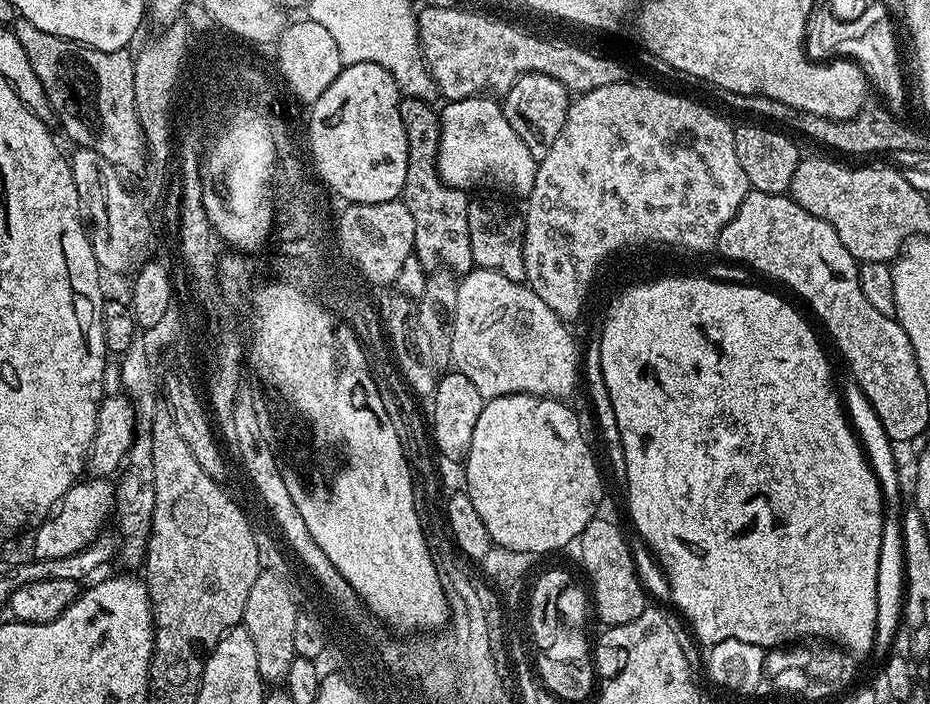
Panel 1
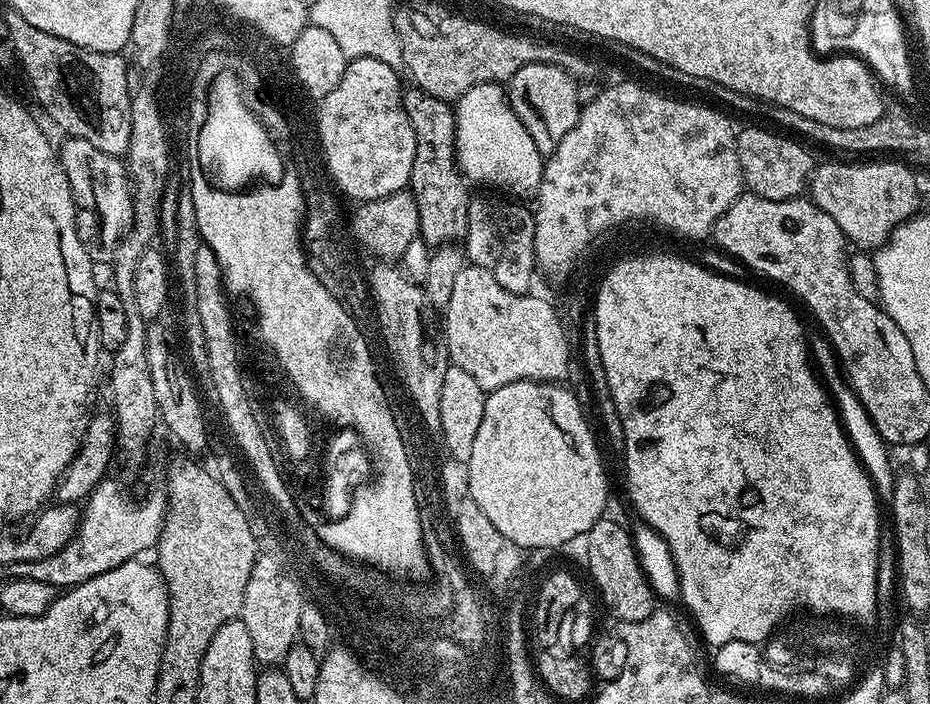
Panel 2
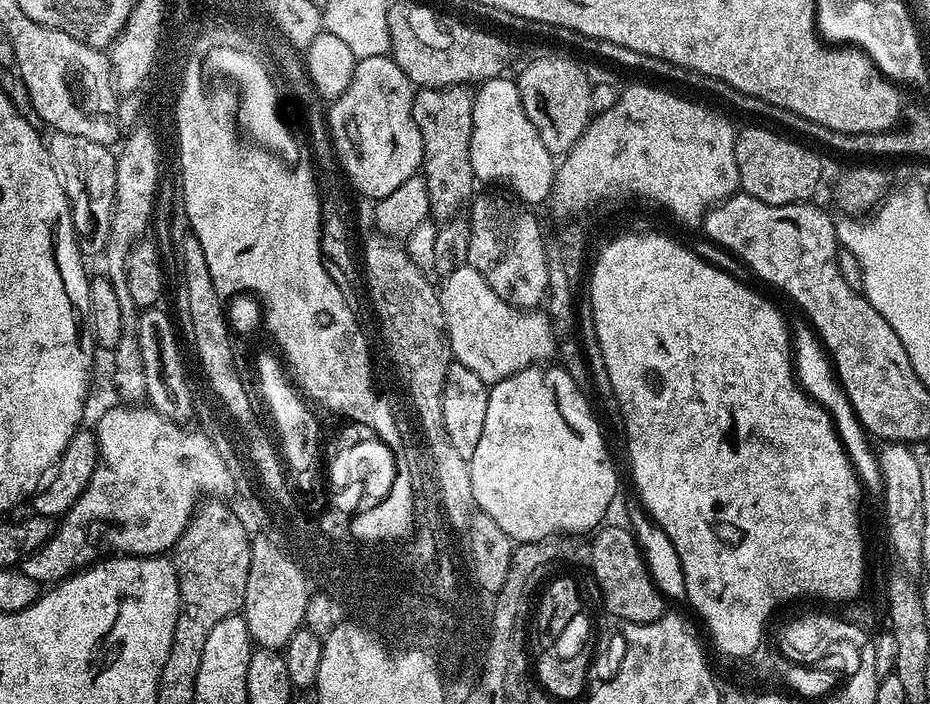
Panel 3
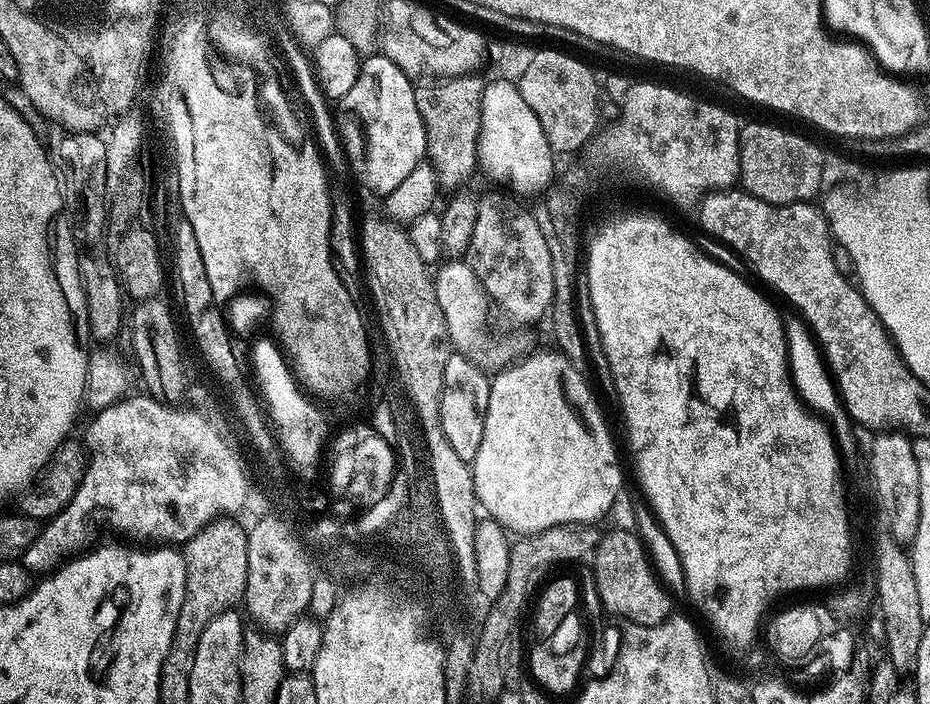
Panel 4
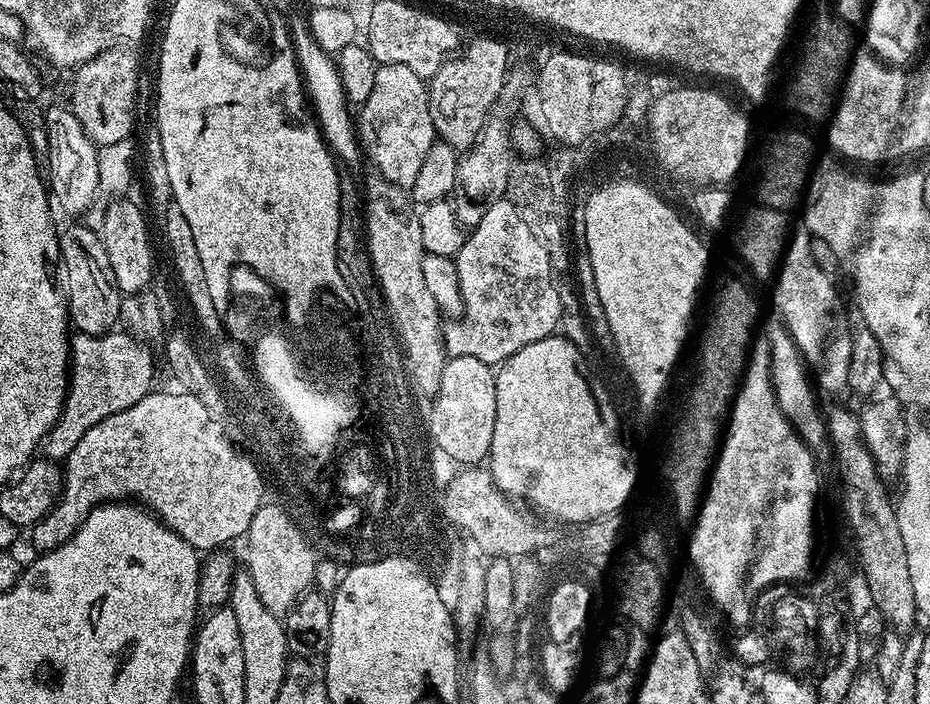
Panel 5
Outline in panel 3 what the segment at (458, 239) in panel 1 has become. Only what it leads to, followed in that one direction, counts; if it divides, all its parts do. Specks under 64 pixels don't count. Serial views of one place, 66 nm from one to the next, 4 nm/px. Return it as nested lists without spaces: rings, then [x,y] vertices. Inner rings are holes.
[[[453,84],[447,88],[420,88],[412,97],[414,122],[422,134],[422,175],[430,194],[430,216],[436,222],[459,217],[460,207],[464,203],[465,207],[473,195],[474,177],[470,162],[473,95],[471,87]]]

